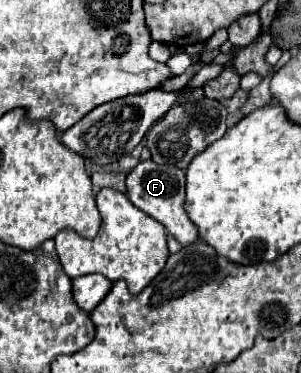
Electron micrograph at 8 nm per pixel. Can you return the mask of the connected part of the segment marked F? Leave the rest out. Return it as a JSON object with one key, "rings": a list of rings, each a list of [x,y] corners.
{"rings":[[[152,160],[146,162],[138,162],[138,166],[134,170],[130,170],[128,178],[126,178],[126,188],[128,188],[128,198],[130,202],[140,208],[142,212],[146,212],[148,216],[152,216],[154,220],[158,220],[160,224],[164,224],[164,228],[182,244],[192,244],[198,240],[198,230],[194,226],[194,222],[188,218],[186,210],[184,210],[184,194],[186,194],[186,174],[176,168],[176,166],[160,166]]]}

